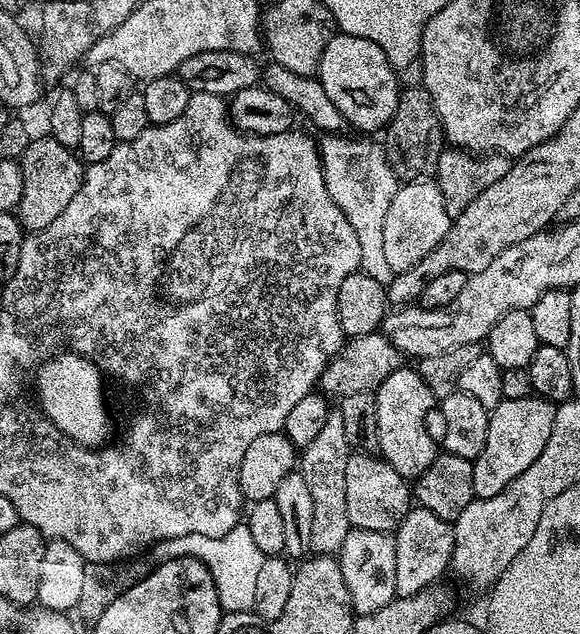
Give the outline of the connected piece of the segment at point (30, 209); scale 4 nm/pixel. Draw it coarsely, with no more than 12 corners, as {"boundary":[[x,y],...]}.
{"boundary":[[50,135],[18,162],[19,224],[49,227],[77,195],[84,162]]}

